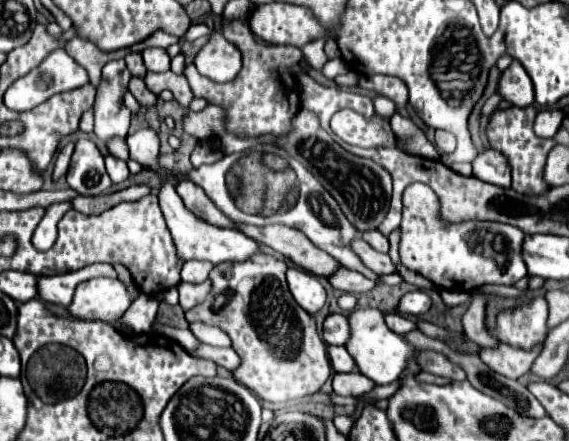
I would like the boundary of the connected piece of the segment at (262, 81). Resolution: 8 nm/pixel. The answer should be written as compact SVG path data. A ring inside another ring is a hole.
M241 16L241 20L223 18L221 22L223 36L235 44L243 54L241 72L225 84L217 84L209 78L203 78L195 65L190 63L185 67L185 76L191 84L192 93L199 98L205 98L209 104L215 104L225 110L225 130L239 138L259 138L259 136L287 136L293 130L293 118L299 112L299 84L293 72L293 64L301 62L301 50L295 46L267 46L259 44L251 30L249 18Z

